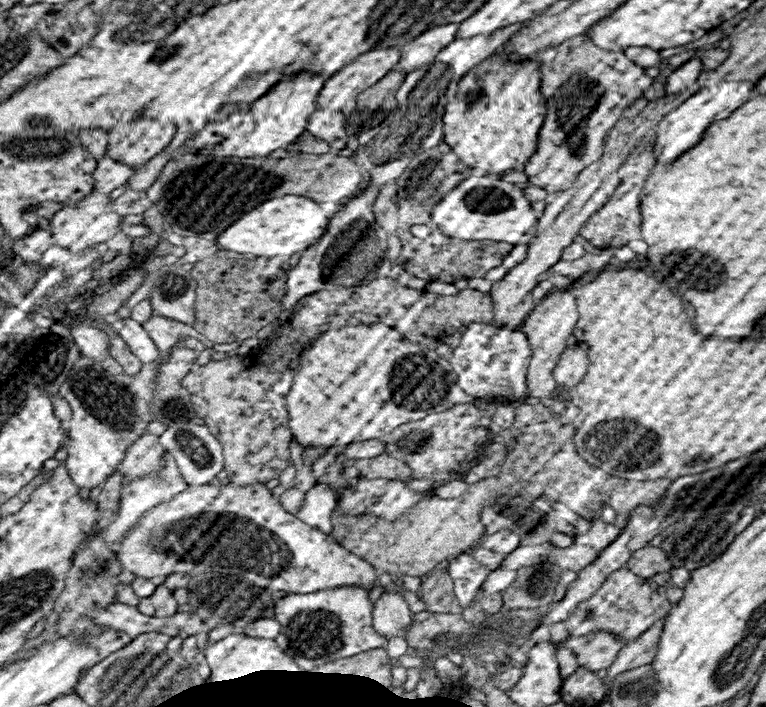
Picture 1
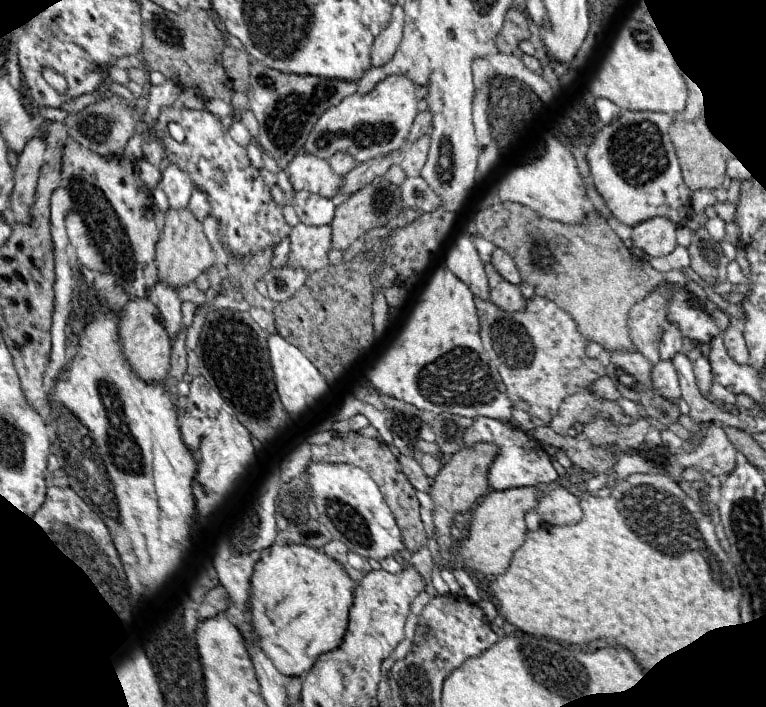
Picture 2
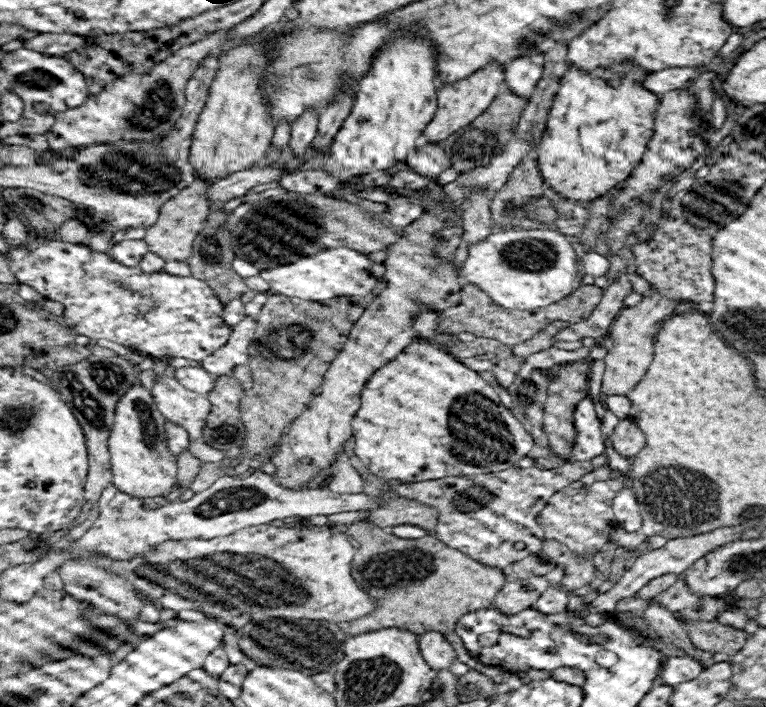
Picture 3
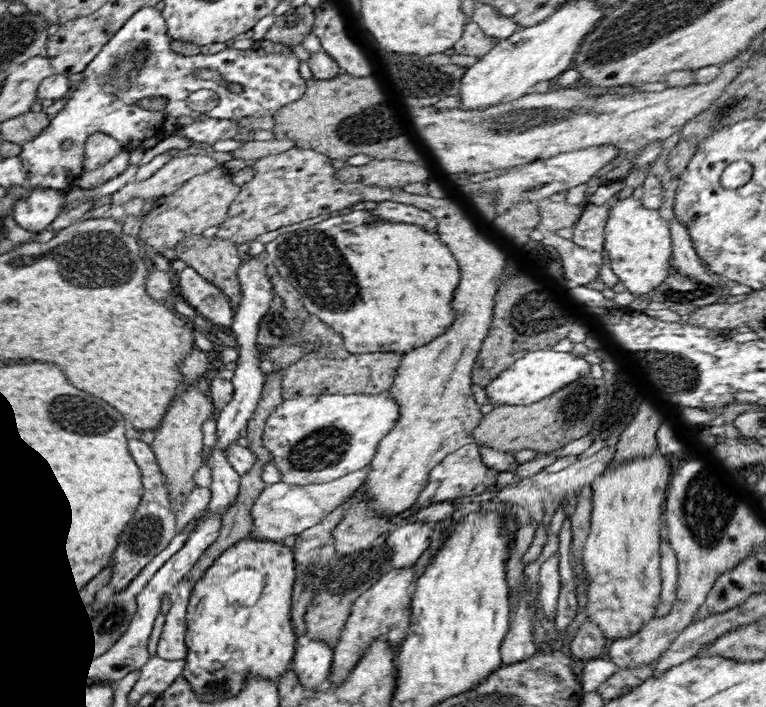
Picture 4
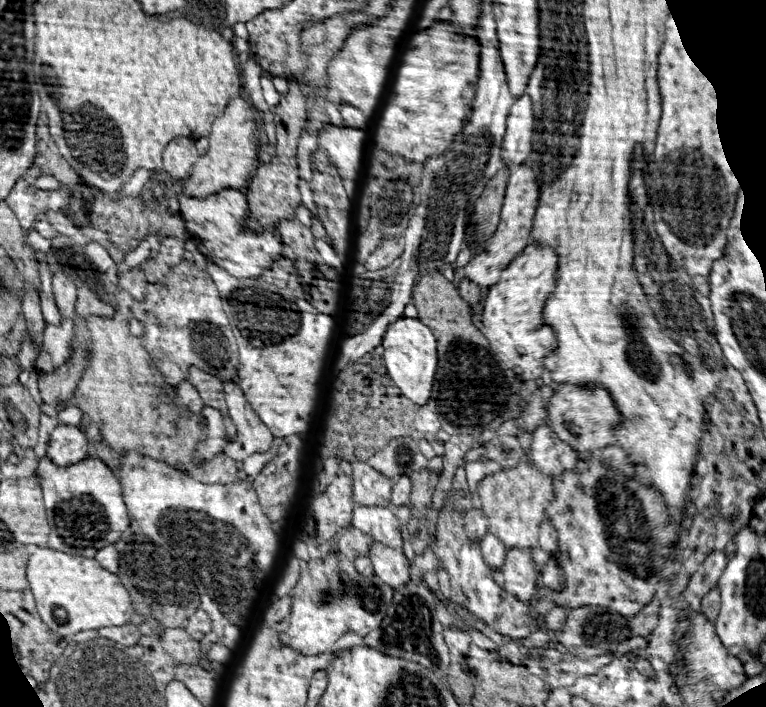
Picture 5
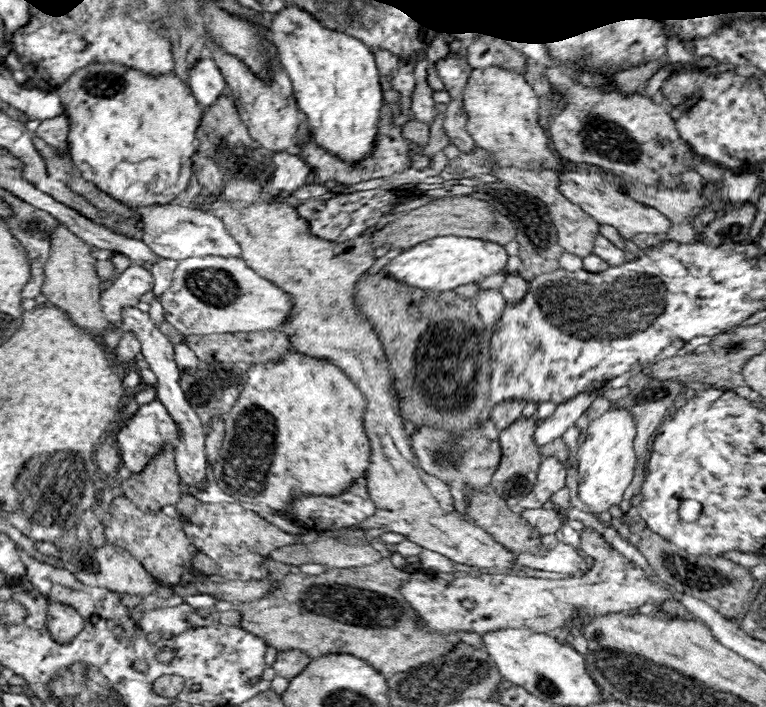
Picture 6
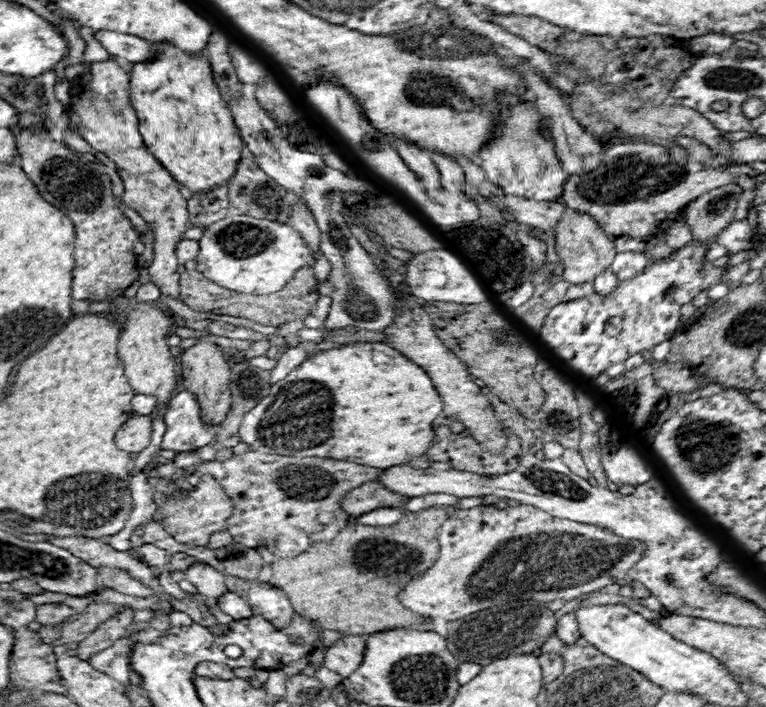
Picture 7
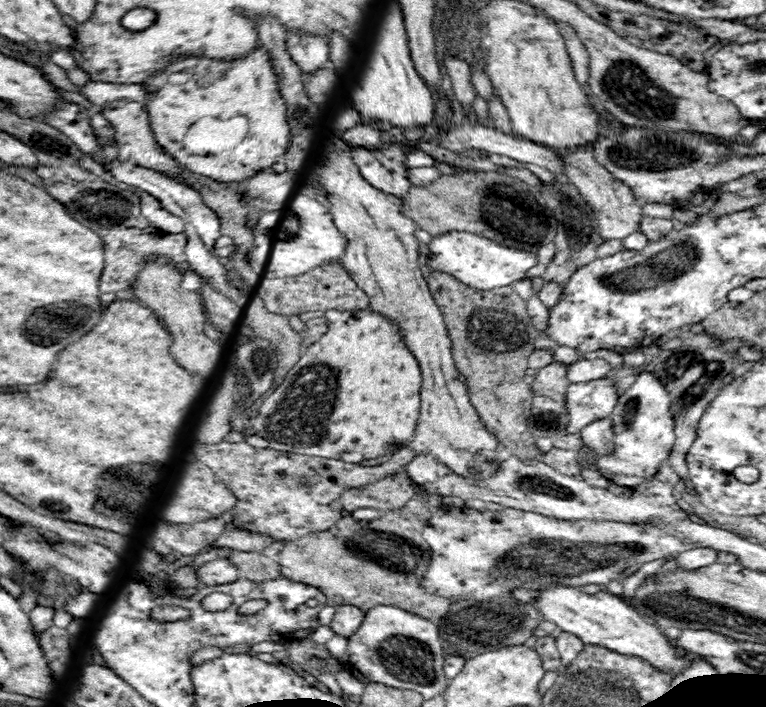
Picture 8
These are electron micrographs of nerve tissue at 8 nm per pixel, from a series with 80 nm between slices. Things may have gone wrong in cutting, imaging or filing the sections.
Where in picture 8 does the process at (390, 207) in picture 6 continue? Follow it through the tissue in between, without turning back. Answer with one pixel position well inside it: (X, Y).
(388, 171)

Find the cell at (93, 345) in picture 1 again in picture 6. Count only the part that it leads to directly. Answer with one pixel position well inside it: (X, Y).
(551, 477)

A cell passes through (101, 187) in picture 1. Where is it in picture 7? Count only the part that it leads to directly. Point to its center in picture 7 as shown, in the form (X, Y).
(546, 215)

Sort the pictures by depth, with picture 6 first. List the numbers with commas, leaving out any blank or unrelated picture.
6, 4, 8, 3, 7, 2, 5, 1

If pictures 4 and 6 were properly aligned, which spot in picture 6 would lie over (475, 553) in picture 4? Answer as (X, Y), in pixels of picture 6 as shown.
(357, 150)

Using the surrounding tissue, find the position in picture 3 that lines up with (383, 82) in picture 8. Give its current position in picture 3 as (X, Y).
(382, 126)

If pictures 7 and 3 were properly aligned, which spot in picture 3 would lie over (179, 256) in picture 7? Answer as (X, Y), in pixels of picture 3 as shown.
(605, 269)

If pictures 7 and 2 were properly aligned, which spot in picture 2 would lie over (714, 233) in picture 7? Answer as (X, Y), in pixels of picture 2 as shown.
(112, 116)

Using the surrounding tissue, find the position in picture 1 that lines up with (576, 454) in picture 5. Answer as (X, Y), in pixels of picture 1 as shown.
(109, 153)

